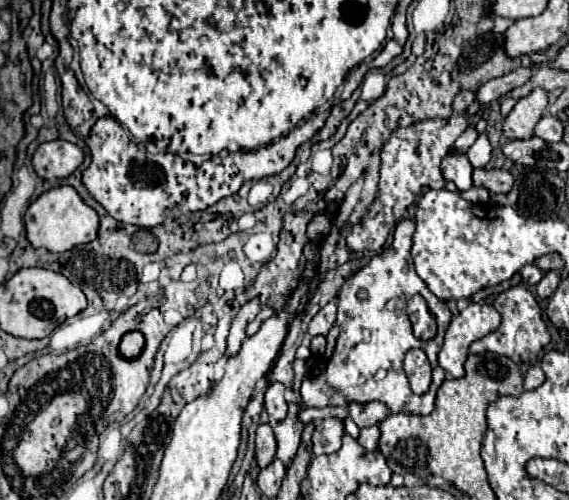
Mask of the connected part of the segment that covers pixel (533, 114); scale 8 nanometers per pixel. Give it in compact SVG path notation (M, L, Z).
M535 88L531 94L521 98L515 104L515 108L507 114L507 118L503 120L503 134L509 140L531 138L533 128L539 122L545 106L547 106L547 92L543 88Z

